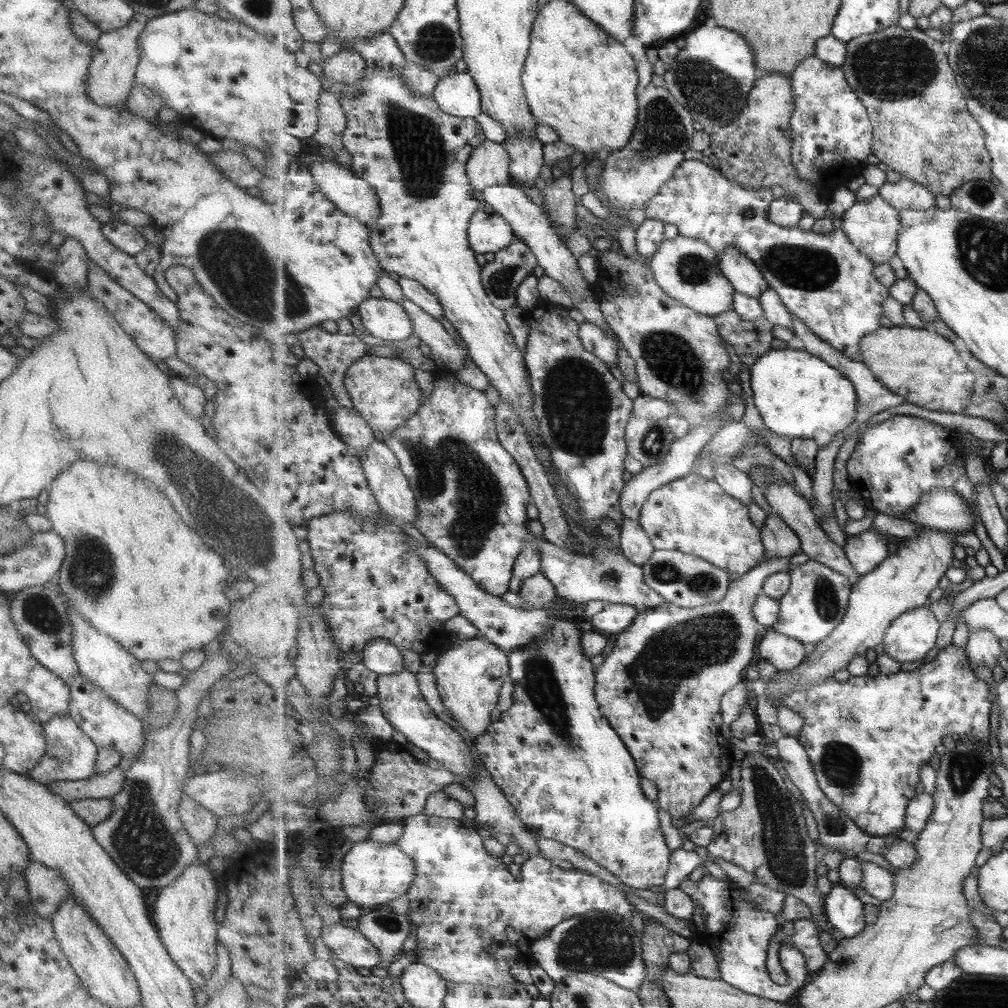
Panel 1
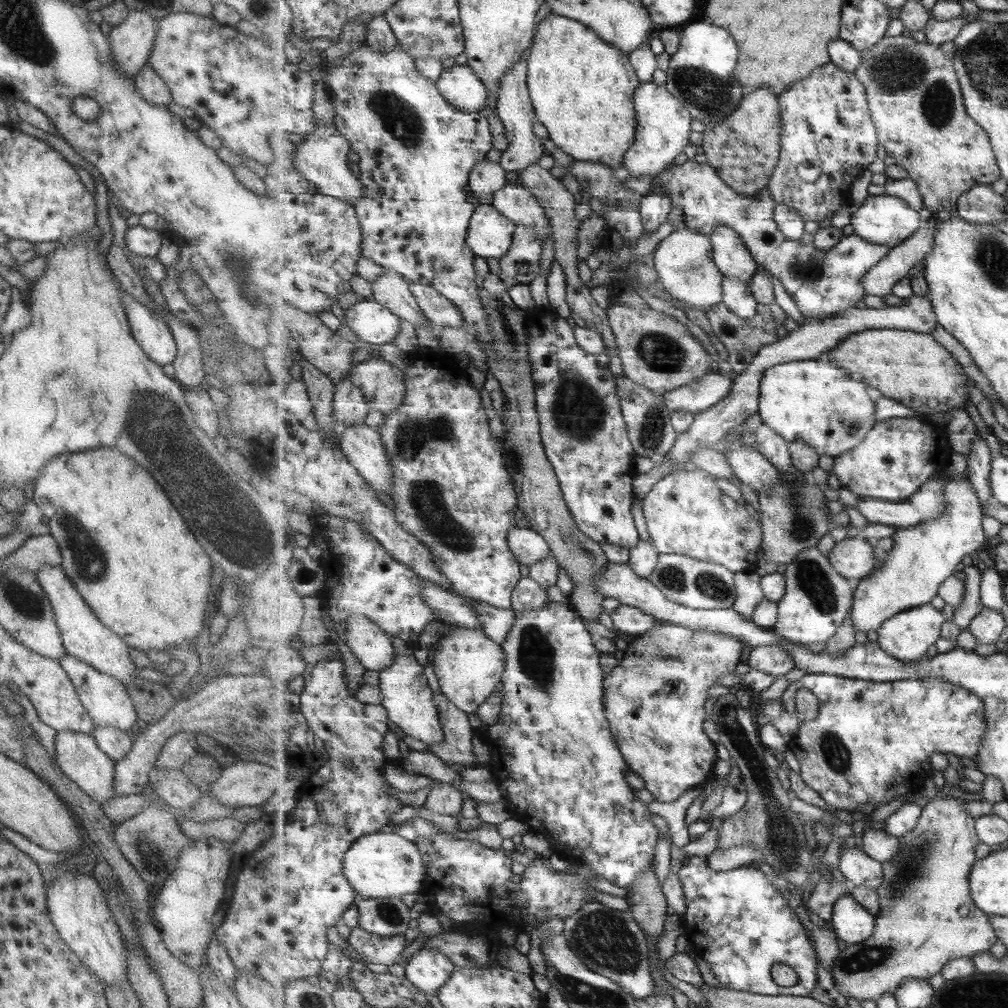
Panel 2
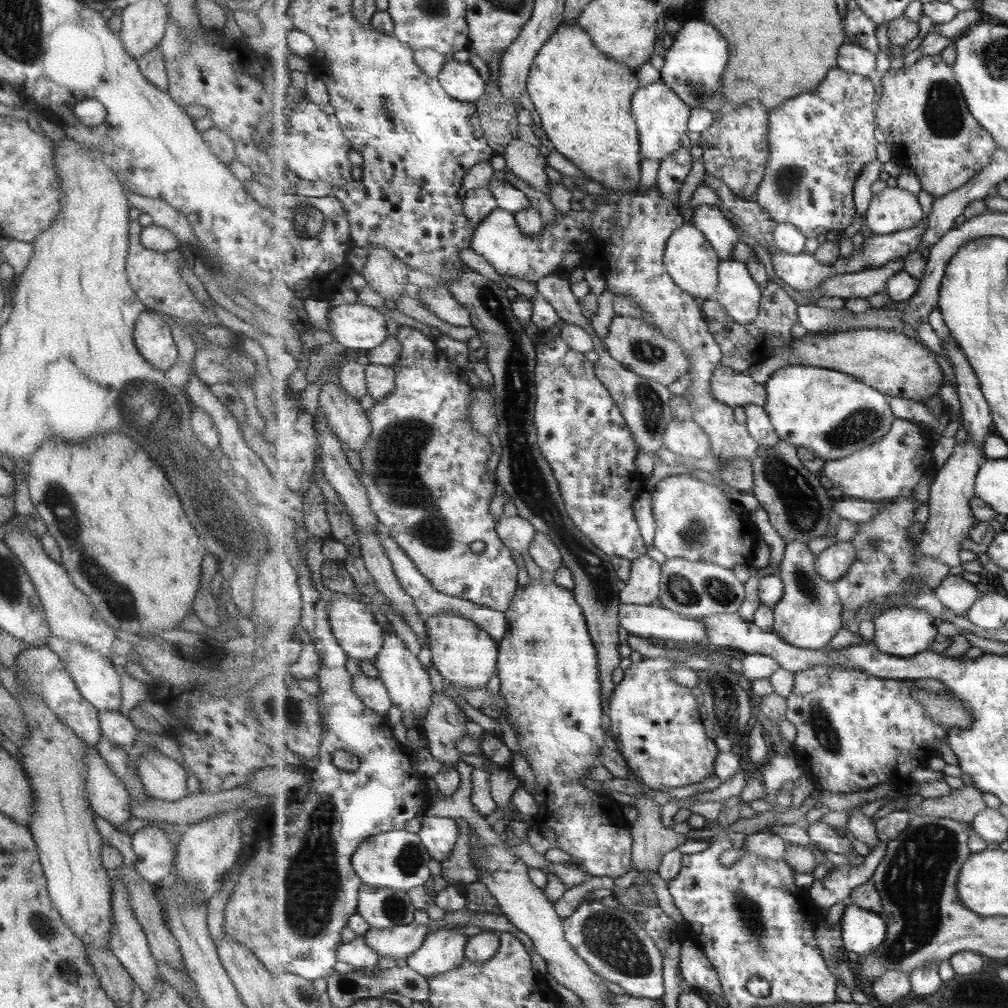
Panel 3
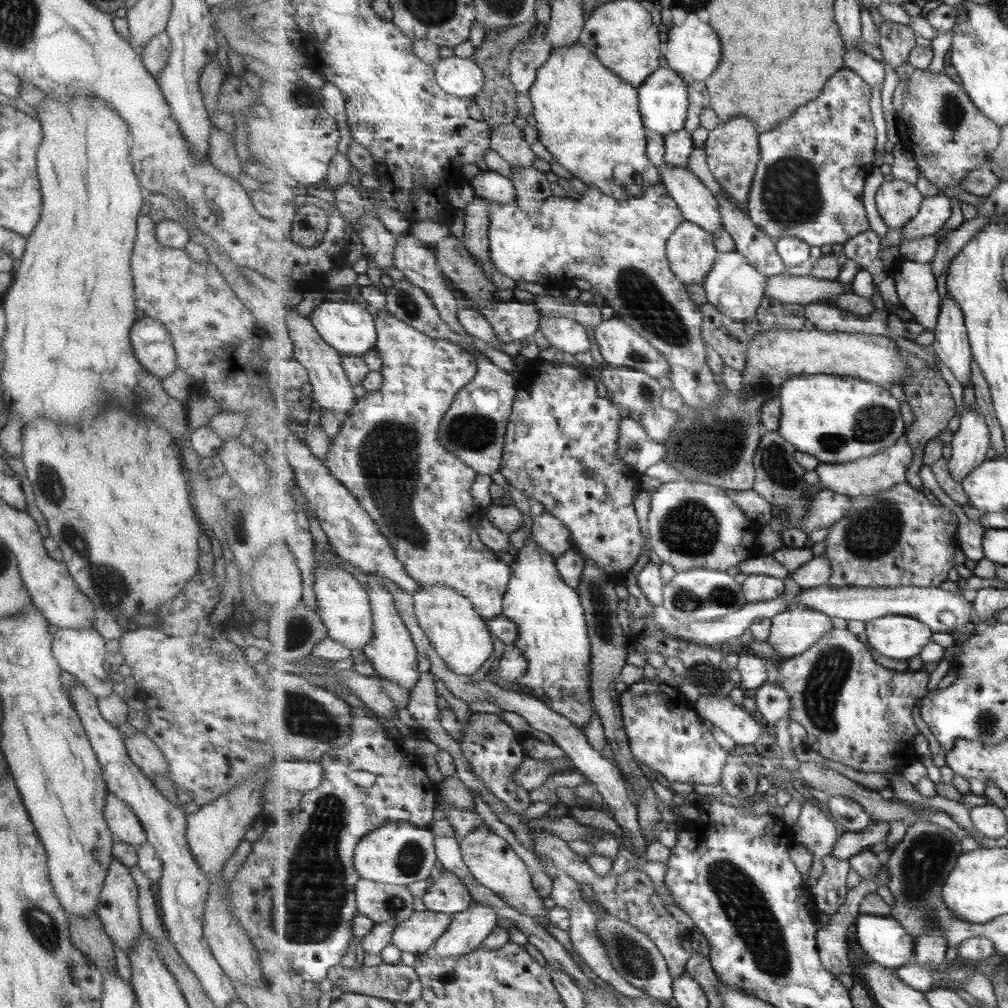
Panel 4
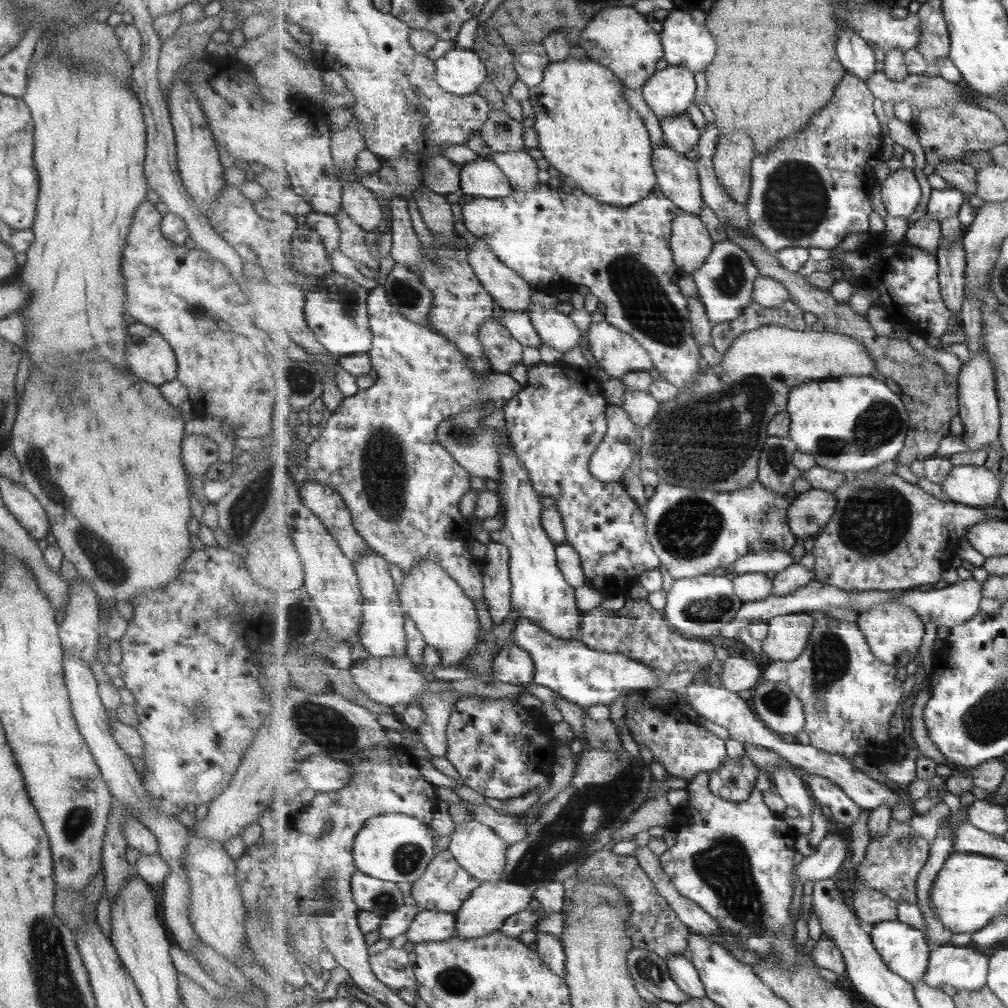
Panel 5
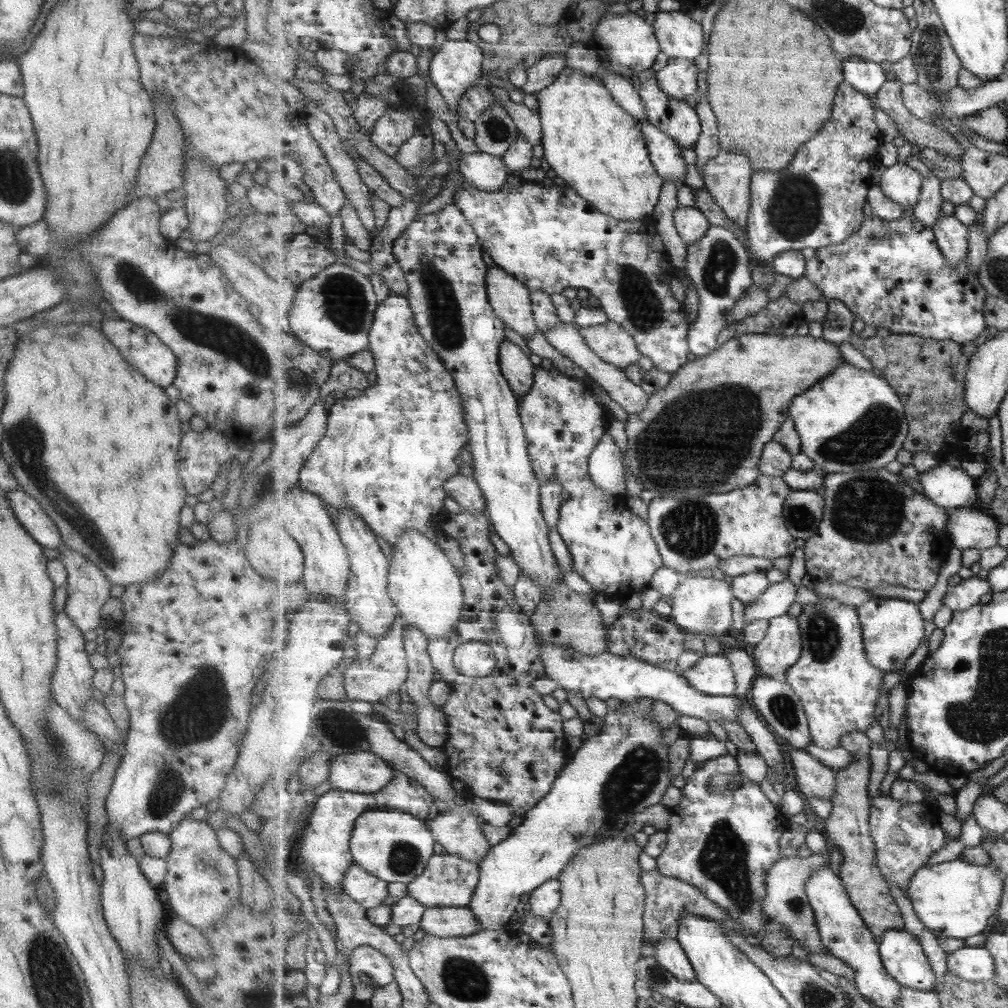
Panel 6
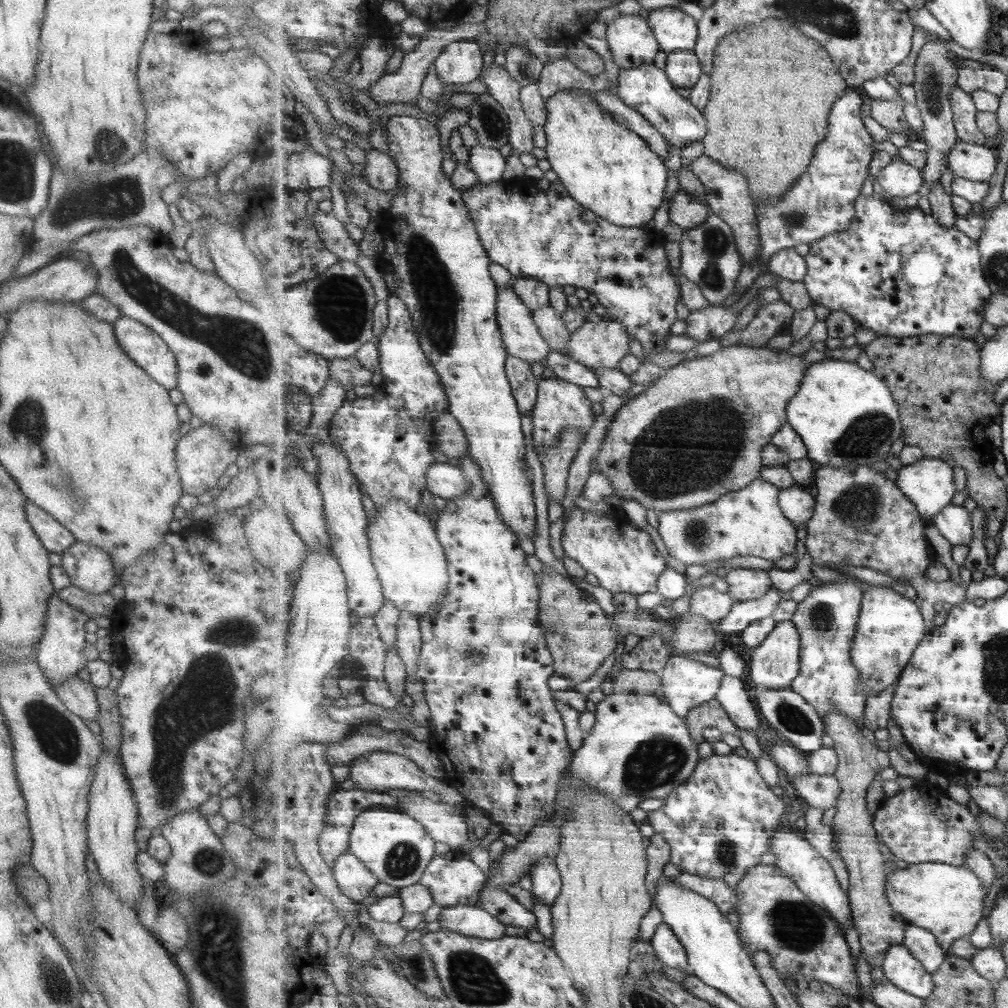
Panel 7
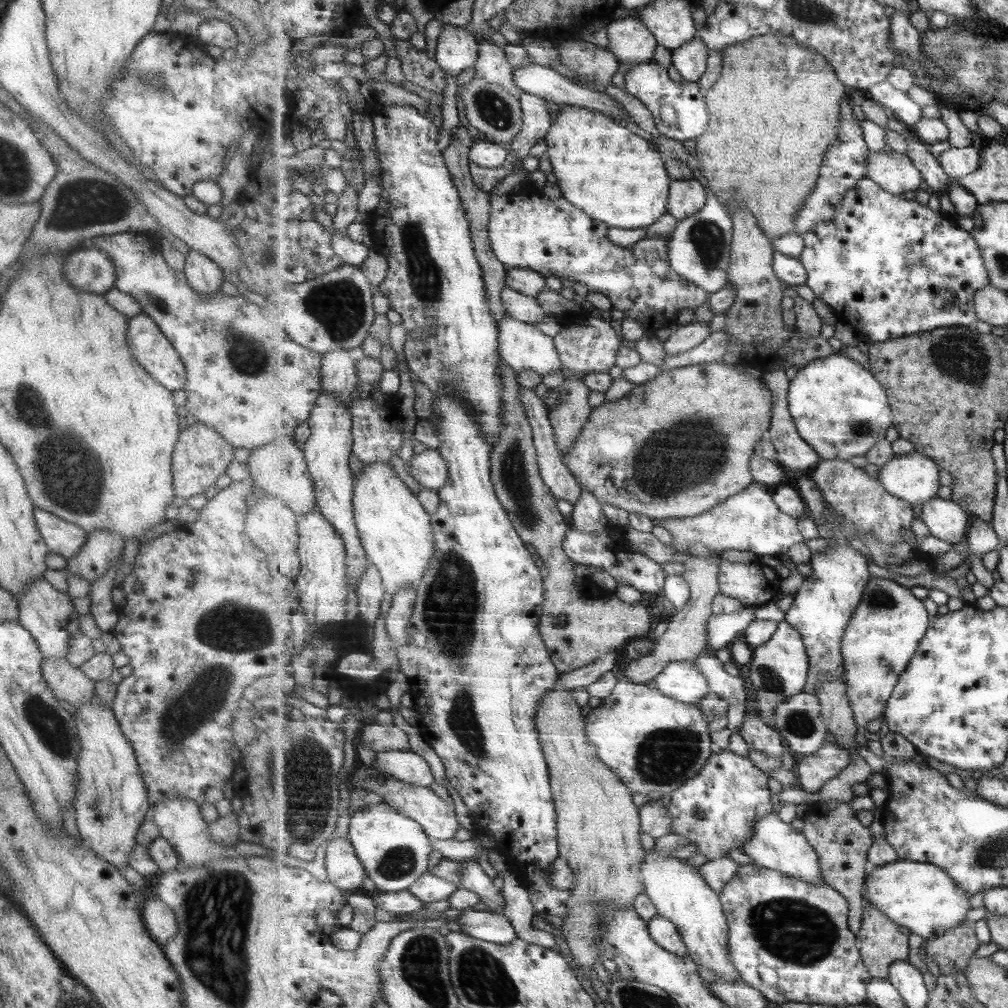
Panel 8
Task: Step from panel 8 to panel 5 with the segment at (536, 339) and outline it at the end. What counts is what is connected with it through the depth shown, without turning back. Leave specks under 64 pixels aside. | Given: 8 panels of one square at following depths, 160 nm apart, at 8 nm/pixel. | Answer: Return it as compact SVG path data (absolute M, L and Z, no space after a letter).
M477 239L470 244L469 261L483 287L502 310L513 314L530 310L534 288L501 262L487 242Z

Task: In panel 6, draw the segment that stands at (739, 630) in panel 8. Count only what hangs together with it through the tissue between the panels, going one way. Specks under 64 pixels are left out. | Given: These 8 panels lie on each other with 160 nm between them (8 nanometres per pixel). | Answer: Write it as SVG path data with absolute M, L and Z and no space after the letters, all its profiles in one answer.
M789 579L771 586L753 603L745 606L745 625L754 620L773 620L789 612L797 600L797 584Z

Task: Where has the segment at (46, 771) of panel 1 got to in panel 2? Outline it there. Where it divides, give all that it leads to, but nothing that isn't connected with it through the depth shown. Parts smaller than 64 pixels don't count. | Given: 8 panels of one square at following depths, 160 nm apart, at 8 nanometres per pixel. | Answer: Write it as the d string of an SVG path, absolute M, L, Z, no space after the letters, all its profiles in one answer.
M67 729L56 731L53 750L59 771L69 778L79 790L87 793L91 800L98 802L99 806L103 806L102 804L114 795L112 790L115 764L99 750L92 734L73 732Z

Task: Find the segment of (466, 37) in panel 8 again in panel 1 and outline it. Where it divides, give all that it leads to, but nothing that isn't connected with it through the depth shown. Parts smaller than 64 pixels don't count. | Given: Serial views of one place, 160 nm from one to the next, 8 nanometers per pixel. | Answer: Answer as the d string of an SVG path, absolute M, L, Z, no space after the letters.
M467 70L441 78L432 97L447 114L459 118L477 118L482 112L479 87Z

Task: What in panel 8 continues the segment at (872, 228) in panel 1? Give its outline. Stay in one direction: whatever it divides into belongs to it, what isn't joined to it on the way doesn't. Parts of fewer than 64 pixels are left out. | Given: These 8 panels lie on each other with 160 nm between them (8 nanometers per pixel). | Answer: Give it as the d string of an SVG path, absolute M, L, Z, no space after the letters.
M870 152L868 158L869 178L878 182L883 190L903 195L909 190L918 191L923 184L923 174L907 154Z

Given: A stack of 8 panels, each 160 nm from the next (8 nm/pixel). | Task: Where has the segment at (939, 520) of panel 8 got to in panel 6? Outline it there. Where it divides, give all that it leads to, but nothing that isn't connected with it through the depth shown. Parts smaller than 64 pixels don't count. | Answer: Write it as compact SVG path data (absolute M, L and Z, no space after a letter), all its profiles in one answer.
M959 507L950 511L947 528L953 541L954 548L959 550L977 549L983 552L999 544L1000 524L990 512L978 510L977 507Z

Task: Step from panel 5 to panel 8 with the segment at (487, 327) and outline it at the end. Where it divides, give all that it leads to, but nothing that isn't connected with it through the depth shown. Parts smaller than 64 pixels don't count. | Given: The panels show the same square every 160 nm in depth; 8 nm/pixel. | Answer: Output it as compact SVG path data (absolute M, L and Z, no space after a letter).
M521 384L520 397L522 398L523 405L525 405L525 409L527 409L527 417L529 417L529 423L531 423L533 429L541 476L557 499L568 500L574 505L581 498L582 486L579 484L577 478L575 478L572 470L563 462L562 454L557 446L557 437L550 422L548 408L541 402L539 396L535 394L535 388L529 389L523 387L523 384Z

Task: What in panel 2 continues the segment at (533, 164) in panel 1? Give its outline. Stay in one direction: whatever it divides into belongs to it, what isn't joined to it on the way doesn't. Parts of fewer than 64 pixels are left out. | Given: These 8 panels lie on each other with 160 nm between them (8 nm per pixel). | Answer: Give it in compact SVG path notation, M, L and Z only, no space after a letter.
M529 52L515 66L512 66L507 75L503 77L495 111L504 122L506 134L509 134L510 139L510 148L501 152L499 164L502 164L505 170L517 174L539 162L545 154L543 141L535 134L534 129L536 110L528 87L528 56Z

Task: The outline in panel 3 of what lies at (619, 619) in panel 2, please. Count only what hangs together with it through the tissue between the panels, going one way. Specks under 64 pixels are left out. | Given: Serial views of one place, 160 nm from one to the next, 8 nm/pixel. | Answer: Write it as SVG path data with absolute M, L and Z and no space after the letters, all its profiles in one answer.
M621 604L620 622L629 635L660 638L667 643L701 643L706 639L706 624L687 618L657 604Z

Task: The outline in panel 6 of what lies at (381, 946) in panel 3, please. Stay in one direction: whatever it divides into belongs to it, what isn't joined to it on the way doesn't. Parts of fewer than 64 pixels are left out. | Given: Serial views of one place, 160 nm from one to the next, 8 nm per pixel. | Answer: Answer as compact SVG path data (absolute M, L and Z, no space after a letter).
M435 907L425 911L419 923L425 934L439 938L471 936L482 930L469 907Z

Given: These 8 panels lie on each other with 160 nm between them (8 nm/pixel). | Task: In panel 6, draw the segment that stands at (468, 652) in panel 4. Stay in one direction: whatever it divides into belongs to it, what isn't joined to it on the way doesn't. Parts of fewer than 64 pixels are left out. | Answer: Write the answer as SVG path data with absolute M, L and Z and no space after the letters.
M408 528L390 556L389 591L400 608L403 620L425 633L429 639L445 638L458 629L466 595L455 566L445 552L427 535Z

